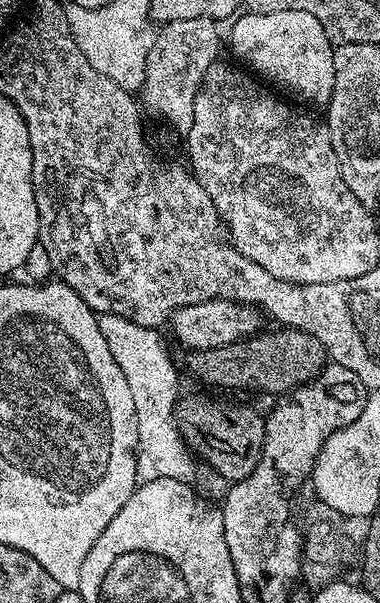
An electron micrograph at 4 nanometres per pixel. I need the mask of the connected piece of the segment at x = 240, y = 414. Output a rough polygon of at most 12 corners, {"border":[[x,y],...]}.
{"border":[[189,397],[175,414],[190,450],[226,482],[255,471],[266,418]]}

